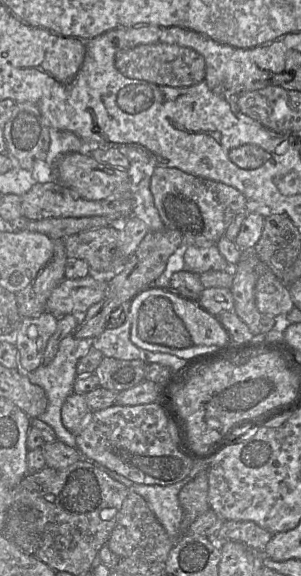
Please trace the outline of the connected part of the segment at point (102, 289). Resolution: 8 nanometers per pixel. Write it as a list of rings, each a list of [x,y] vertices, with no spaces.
[[[94,275],[81,279],[64,279],[47,300],[47,312],[55,317],[84,313],[101,301],[108,287],[108,276]]]

